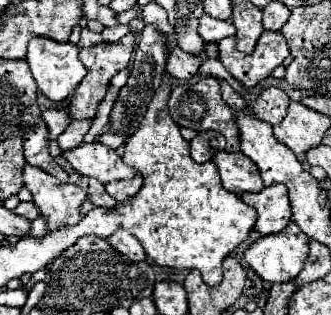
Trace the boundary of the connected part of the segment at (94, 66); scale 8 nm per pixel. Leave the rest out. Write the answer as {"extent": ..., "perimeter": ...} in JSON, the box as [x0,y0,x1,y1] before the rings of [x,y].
{"extent":[69,32,135,120],"perimeter":[[[135,32],[123,36],[119,42],[113,42],[113,44],[101,42],[101,44],[97,44],[97,46],[79,50],[79,60],[85,64],[87,76],[81,80],[81,84],[77,86],[75,94],[71,96],[71,104],[69,104],[69,114],[71,114],[71,118],[75,118],[75,120],[91,120],[91,118],[95,118],[97,106],[99,106],[99,102],[105,98],[109,80],[111,80],[119,70],[125,70],[125,68],[129,66],[133,48],[135,48]]]}

